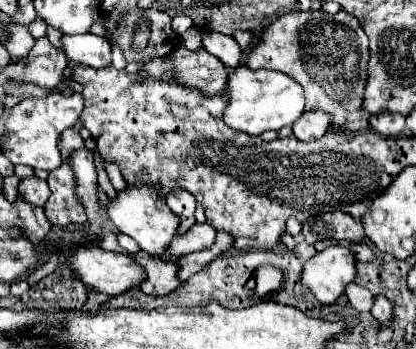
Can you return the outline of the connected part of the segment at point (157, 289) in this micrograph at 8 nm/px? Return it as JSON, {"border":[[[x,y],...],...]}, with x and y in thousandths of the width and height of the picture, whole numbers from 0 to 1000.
{"border":[[[346,719],[327,725],[322,742],[351,782],[351,805],[341,805],[341,817],[337,817],[337,828],[351,845],[399,851],[438,817],[433,794],[428,794],[428,759],[423,754],[399,748],[399,742],[380,742],[380,736],[361,736]]]}

